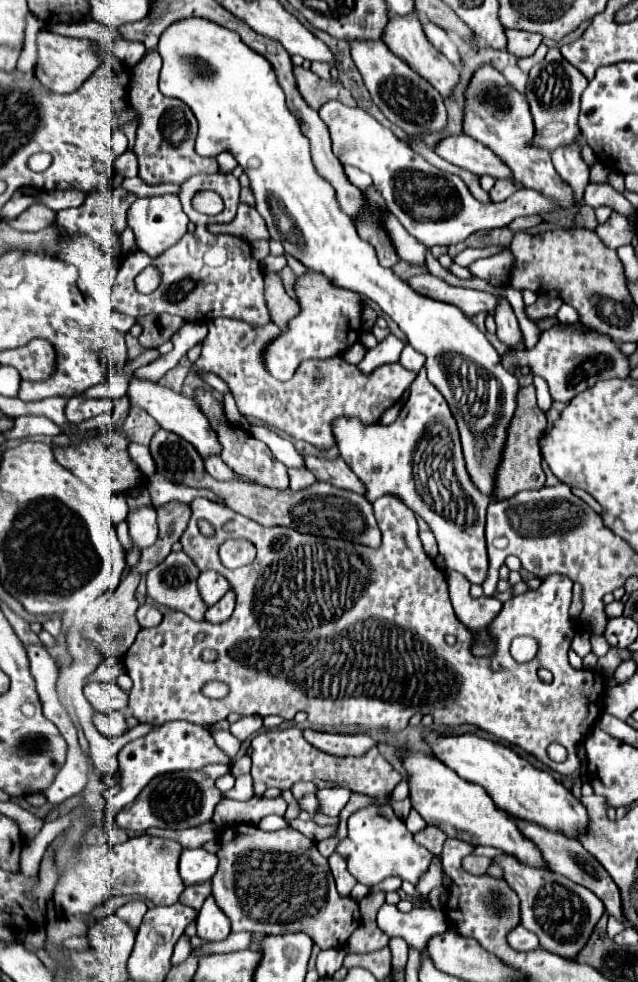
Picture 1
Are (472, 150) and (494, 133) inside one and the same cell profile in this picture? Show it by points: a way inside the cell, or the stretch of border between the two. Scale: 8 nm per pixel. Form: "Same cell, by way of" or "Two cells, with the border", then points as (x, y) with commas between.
Two cells, with the border (464, 134), (473, 137), (494, 151), (510, 167), (514, 179), (521, 187)

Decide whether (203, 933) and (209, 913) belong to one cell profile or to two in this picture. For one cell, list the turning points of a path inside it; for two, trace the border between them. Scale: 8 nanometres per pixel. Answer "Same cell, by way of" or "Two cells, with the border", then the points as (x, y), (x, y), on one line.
Same cell, by way of (202, 932)

